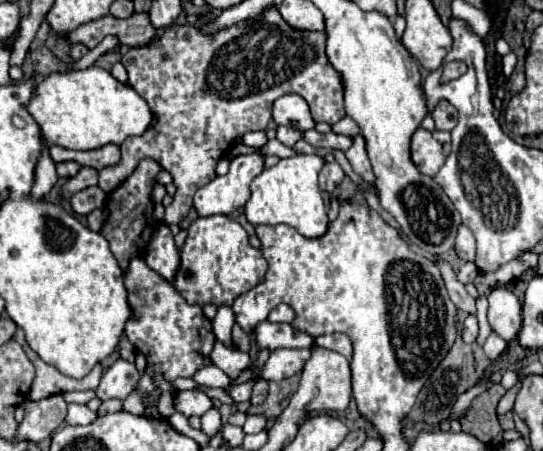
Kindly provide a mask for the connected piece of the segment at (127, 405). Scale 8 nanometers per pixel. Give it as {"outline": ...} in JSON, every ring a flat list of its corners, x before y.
{"outline":[[142,258,130,260,130,268,124,274,124,286,128,290,128,304,132,308,132,318,126,322,126,338,138,352,146,354,148,366,140,378,138,390,124,400,122,410,140,416,144,414,142,396,156,388,152,384,152,374,162,372,168,382,174,382,180,376,194,376,196,370,212,364,210,350,216,336,212,332,212,322,202,314,202,308,188,304,178,294,178,290,174,290,170,282,150,270]]}

